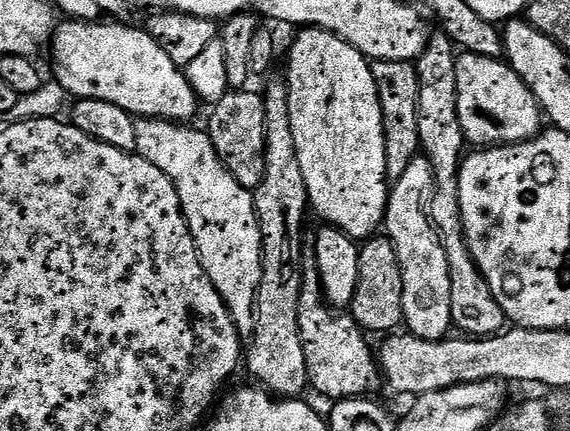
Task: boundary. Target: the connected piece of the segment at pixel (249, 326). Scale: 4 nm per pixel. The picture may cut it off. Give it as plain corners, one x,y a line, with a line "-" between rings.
161,118
139,119
136,123
136,152
152,162
152,166
164,170
164,174
168,174
176,186
182,213
186,216
200,262
212,286
216,286
220,298
225,302
239,337
249,338
254,335
254,299
262,273
262,235
254,209
254,194
251,189
240,186
240,182
236,182
236,178
232,178
229,170
222,165
209,135
190,127
194,126
179,126
173,120

